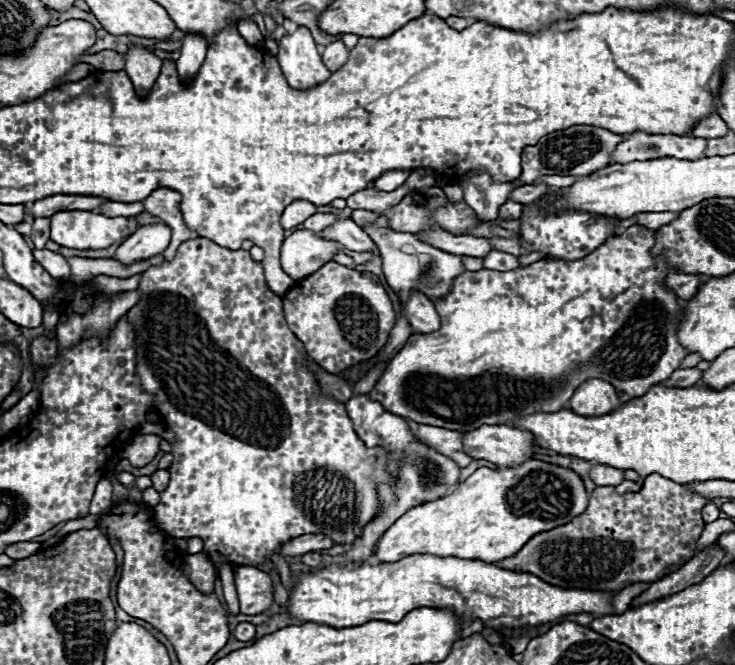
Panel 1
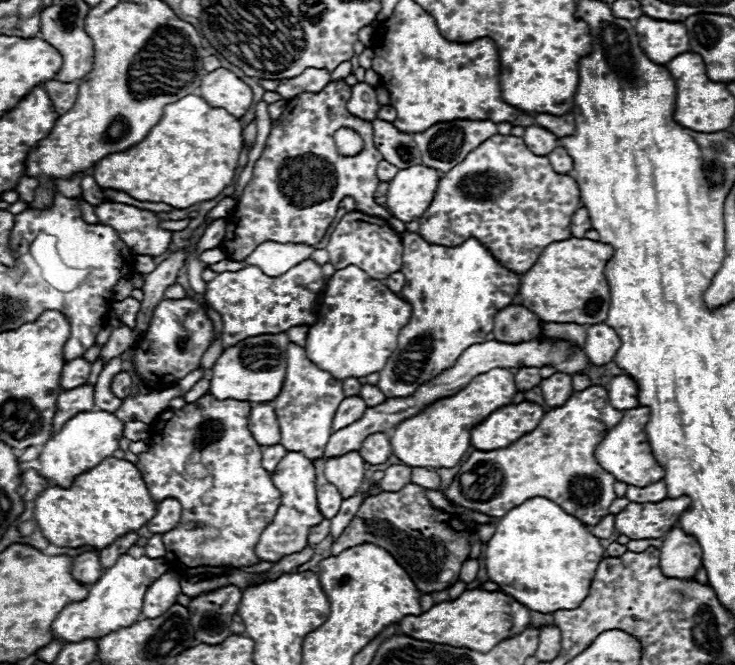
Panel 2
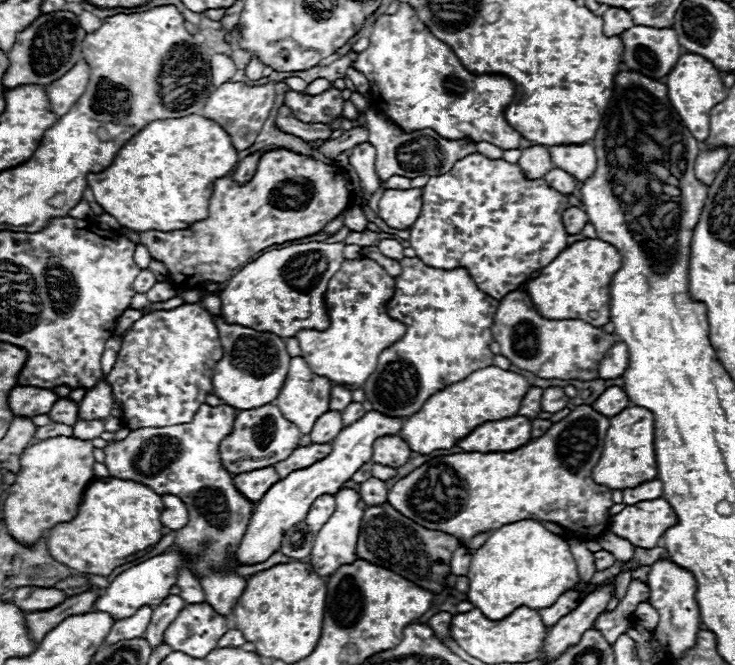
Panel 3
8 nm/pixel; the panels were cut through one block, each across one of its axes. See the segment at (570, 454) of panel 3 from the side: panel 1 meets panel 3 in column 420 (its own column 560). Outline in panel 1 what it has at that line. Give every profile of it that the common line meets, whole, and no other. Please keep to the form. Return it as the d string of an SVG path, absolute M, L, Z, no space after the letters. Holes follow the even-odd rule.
M542 460L500 470L478 468L452 494L400 516L380 538L376 556L380 562L392 562L412 554L432 554L494 564L514 556L532 536L572 522L586 508L588 492L582 478L570 468Z

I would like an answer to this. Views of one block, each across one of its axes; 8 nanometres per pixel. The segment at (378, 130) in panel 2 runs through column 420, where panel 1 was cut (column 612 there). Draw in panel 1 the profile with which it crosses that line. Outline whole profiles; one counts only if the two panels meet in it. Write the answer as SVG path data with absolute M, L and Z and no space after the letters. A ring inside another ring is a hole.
M634 132L612 152L612 162L628 164L634 160L654 160L660 156L674 156L682 160L702 158L706 138L676 136L676 134L646 134Z

